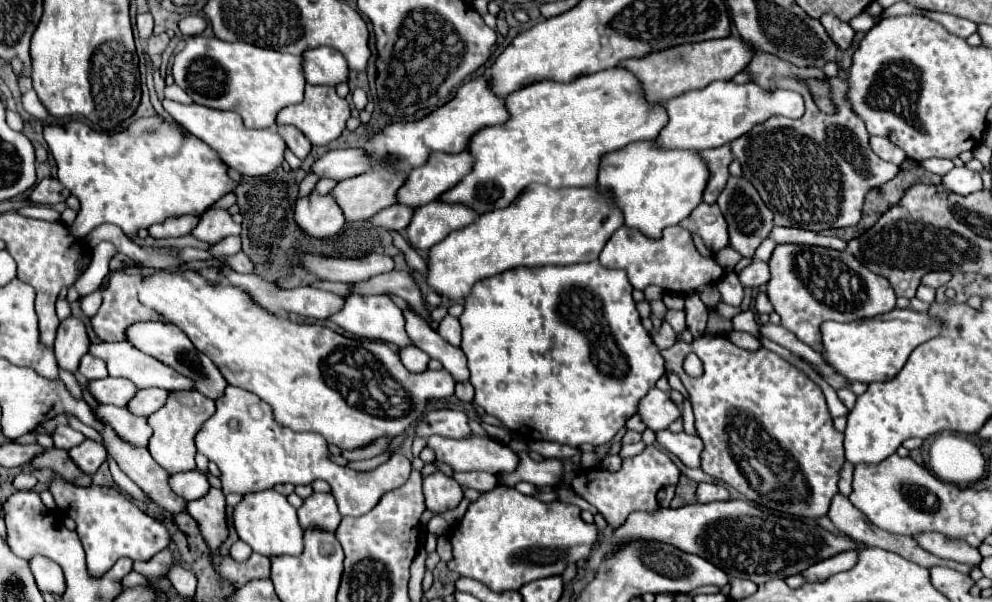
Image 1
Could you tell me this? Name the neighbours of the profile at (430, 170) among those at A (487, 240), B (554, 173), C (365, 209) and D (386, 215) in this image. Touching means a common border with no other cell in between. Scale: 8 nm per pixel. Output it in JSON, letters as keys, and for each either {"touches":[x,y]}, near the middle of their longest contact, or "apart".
{"A":"apart","B":{"touches":[464,176]},"C":{"touches":[398,189]},"D":{"touches":[407,205]}}

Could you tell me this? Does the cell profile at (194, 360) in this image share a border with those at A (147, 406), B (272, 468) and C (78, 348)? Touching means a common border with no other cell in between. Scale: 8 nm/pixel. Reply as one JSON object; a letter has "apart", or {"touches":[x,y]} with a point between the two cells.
{"A":"apart","B":{"touches":[222,393]},"C":"apart"}

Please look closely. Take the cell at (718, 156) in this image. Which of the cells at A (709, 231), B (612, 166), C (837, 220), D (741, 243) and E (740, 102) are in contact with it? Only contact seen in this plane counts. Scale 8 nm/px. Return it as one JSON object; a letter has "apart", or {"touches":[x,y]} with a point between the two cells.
{"A":{"touches":[709,203]},"B":{"touches":[709,172]},"C":{"touches":[731,150]},"D":{"touches":[723,189]},"E":{"touches":[714,147]}}

